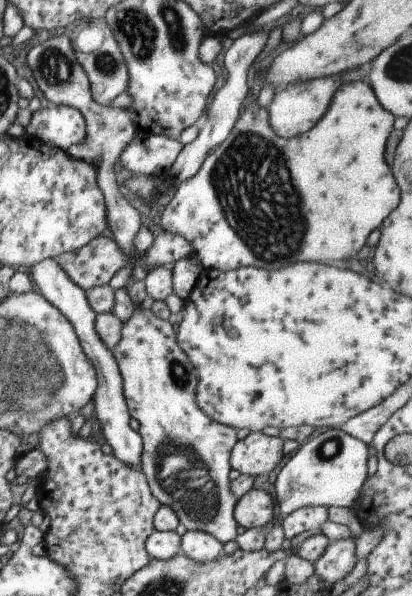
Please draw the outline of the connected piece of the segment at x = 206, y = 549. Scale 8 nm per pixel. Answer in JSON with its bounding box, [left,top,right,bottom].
[181,530,223,564]

